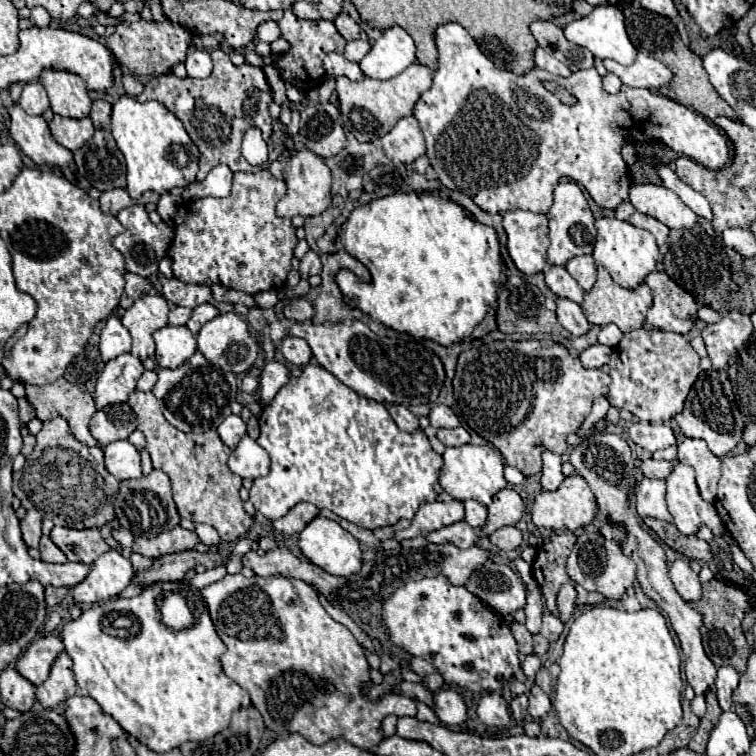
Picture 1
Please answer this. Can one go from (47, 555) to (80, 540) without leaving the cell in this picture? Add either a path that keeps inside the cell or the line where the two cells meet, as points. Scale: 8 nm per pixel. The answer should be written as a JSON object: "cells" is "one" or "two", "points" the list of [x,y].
{"cells":"two","points":[[50,535],[51,541],[67,556],[68,562]]}

